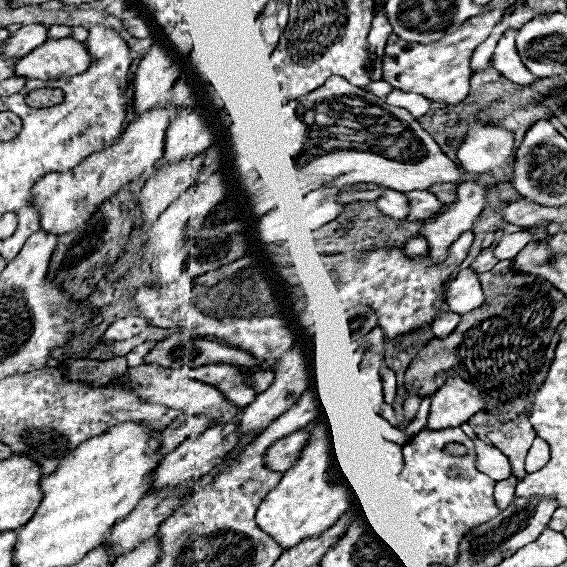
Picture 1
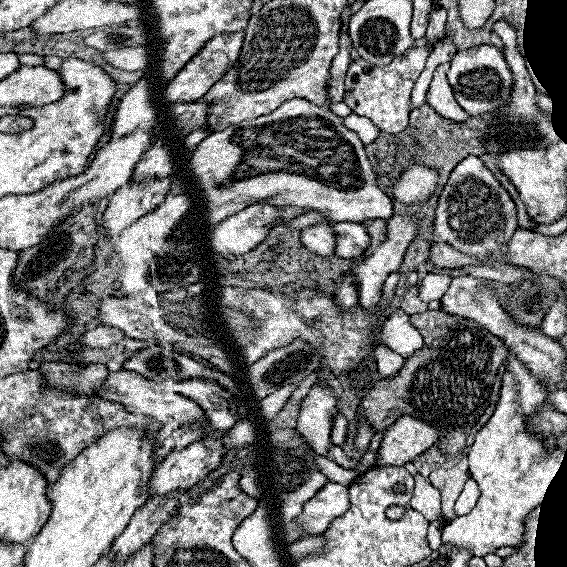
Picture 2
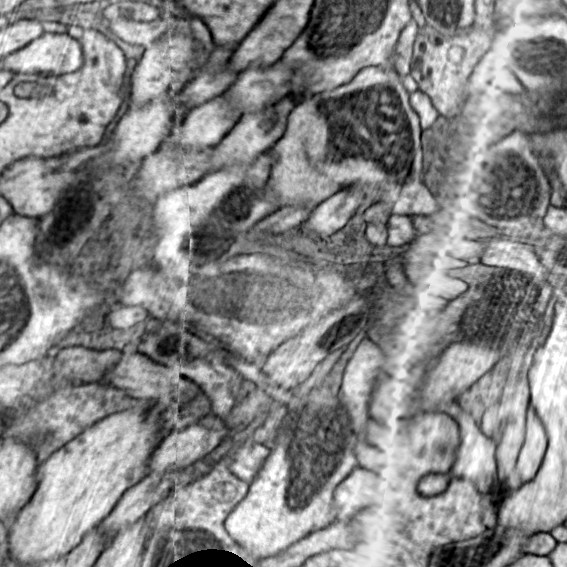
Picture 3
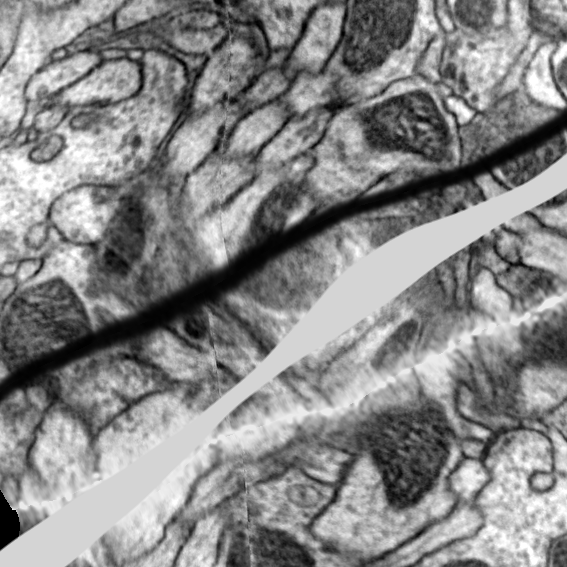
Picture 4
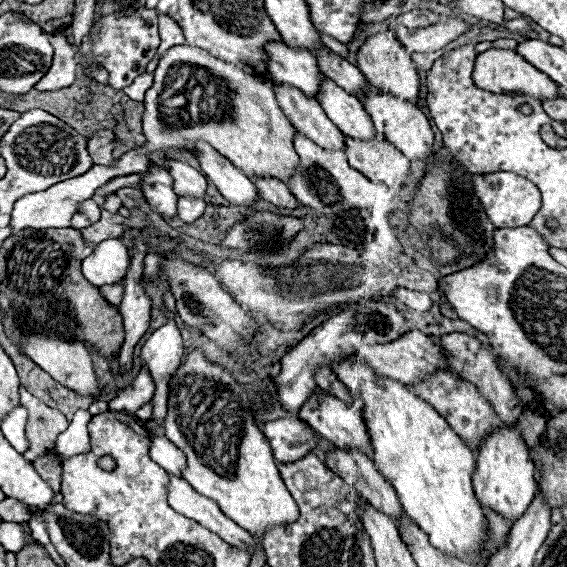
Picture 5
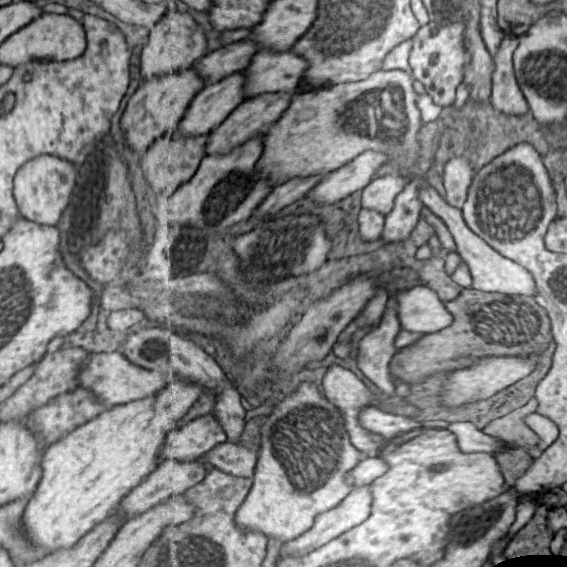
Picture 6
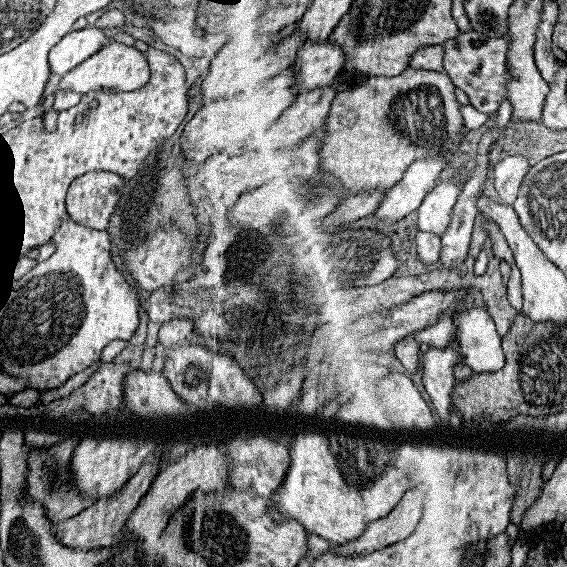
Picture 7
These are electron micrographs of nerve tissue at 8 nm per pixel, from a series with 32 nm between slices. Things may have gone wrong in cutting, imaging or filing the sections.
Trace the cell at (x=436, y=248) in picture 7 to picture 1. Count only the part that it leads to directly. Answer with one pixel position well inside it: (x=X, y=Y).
(x=394, y=204)

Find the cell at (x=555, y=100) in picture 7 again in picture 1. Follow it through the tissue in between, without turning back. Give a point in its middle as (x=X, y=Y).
(x=508, y=61)

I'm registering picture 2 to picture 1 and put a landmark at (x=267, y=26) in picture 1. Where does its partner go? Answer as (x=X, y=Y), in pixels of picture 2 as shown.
(x=210, y=63)

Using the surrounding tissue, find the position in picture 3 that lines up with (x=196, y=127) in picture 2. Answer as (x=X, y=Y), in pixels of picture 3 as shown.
(x=280, y=96)

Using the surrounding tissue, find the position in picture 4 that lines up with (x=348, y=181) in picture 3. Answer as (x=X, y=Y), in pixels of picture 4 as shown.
(x=387, y=172)

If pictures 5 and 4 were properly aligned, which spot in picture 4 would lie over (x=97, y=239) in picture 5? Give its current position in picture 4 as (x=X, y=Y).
(x=495, y=270)

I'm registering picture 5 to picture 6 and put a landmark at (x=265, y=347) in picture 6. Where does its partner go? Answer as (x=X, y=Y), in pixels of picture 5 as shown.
(x=254, y=313)

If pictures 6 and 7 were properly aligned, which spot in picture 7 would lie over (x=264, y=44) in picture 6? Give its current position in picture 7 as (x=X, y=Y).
(x=303, y=41)

